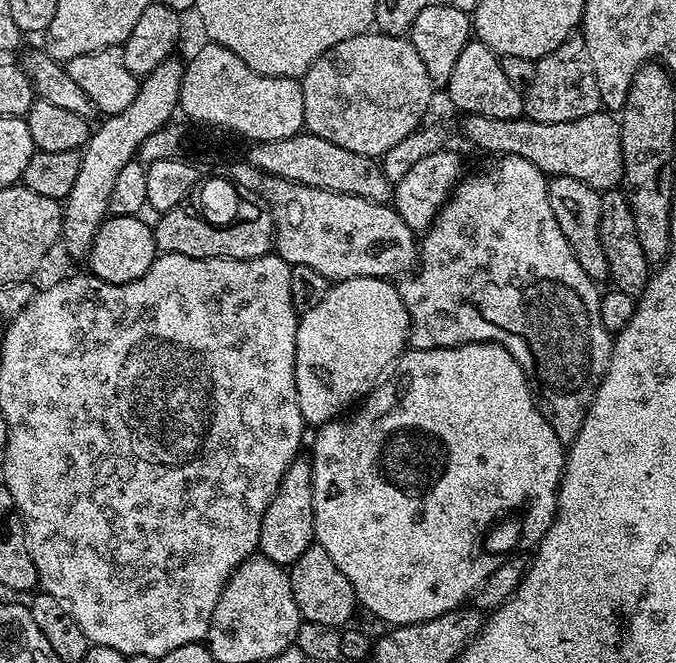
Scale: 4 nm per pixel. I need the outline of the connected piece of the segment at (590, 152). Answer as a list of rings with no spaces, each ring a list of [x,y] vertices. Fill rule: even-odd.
[[[601,110],[594,114],[586,114],[586,118],[574,118],[574,122],[534,122],[524,116],[518,118],[490,118],[489,116],[465,115],[464,136],[473,140],[484,152],[496,152],[501,156],[517,156],[526,158],[526,162],[534,162],[538,170],[549,177],[569,176],[578,178],[578,182],[586,182],[586,186],[597,190],[612,190],[624,179],[624,163],[622,162],[622,134],[620,121],[613,113]]]

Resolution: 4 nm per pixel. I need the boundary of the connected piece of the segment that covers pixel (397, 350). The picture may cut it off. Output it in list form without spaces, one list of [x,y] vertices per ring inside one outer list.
[[[359,276],[333,283],[326,298],[303,313],[296,326],[296,389],[305,425],[329,424],[345,410],[351,409],[376,387],[407,344],[408,311],[400,297],[399,287],[391,279]]]

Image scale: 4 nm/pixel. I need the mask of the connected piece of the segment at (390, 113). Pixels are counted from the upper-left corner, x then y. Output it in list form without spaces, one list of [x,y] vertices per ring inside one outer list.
[[[369,30],[330,46],[330,50],[323,52],[308,67],[300,85],[304,128],[354,154],[373,158],[383,158],[386,150],[398,146],[398,142],[405,140],[415,128],[425,123],[424,115],[432,104],[434,91],[430,74],[426,74],[426,66],[418,50],[414,50],[411,39],[388,36],[379,30]]]

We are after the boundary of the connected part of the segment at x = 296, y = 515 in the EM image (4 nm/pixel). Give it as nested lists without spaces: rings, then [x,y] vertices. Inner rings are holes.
[[[295,458],[290,462],[286,474],[282,474],[282,482],[262,514],[258,552],[270,562],[291,566],[313,543],[312,462],[308,458]]]

